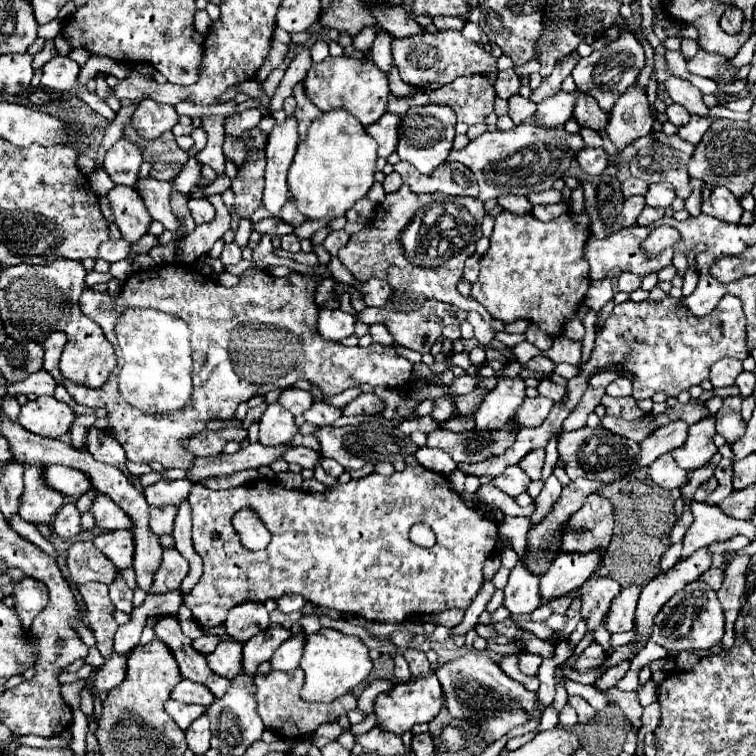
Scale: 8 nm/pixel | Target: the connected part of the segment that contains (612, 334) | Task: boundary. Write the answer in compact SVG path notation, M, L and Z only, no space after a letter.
M725 295L719 305L713 309L713 313L705 317L695 317L681 299L667 297L663 301L625 301L621 305L615 305L611 317L605 321L601 329L597 329L595 347L591 351L591 357L579 365L579 375L569 379L567 385L567 397L561 403L555 403L553 411L539 427L521 427L519 439L515 441L515 447L511 451L505 451L505 455L491 457L481 463L459 463L457 469L463 475L475 475L475 477L497 477L503 473L505 467L519 463L527 451L533 451L537 447L545 447L549 437L553 433L561 433L561 425L565 417L571 413L571 409L579 403L579 399L585 393L585 385L597 371L605 371L609 365L621 365L625 371L633 375L633 397L647 399L653 397L657 391L669 393L669 397L677 397L683 389L689 389L693 385L701 385L701 381L709 379L709 369L715 361L721 357L737 357L745 359L749 355L747 349L747 329L745 329L745 313L741 309L741 303L733 295Z

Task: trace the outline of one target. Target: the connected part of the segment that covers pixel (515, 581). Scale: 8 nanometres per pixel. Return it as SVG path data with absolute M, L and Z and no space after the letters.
M519 561L509 575L509 583L505 587L503 605L511 611L511 615L529 615L533 613L539 601L539 577L533 575L523 561Z

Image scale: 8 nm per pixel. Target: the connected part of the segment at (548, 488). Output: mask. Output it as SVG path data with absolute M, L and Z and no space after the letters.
M551 475L551 477L545 481L543 491L541 491L539 497L535 499L535 511L533 511L533 515L529 517L529 519L531 519L531 525L529 525L529 527L535 527L535 523L539 523L539 521L547 515L547 511L553 509L555 501L557 501L559 495L561 495L561 489L563 489L563 485L557 481L557 477Z

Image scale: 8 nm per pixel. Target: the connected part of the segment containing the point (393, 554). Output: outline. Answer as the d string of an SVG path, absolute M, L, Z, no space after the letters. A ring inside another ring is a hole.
M407 465L405 471L389 477L371 473L323 493L285 489L281 483L263 479L229 491L211 491L195 483L189 503L193 515L193 547L203 559L203 575L197 587L183 595L183 603L205 629L223 625L229 609L239 603L279 599L281 595L301 595L317 607L337 609L375 623L401 623L409 615L467 609L479 593L483 563L495 551L497 541L497 525L467 507L461 497L451 491L447 477L421 465ZM241 507L255 509L269 529L271 543L265 551L249 551L241 545L231 523L233 513ZM415 523L429 523L437 537L433 549L423 549L409 539L409 529Z

